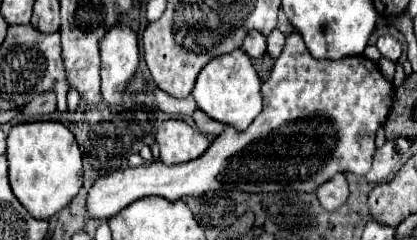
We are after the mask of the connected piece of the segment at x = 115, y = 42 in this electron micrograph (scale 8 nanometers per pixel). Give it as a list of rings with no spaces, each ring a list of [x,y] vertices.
[[[118,20],[100,40],[100,60],[102,60],[102,96],[108,106],[118,104],[124,96],[138,68],[138,38],[136,32]]]

